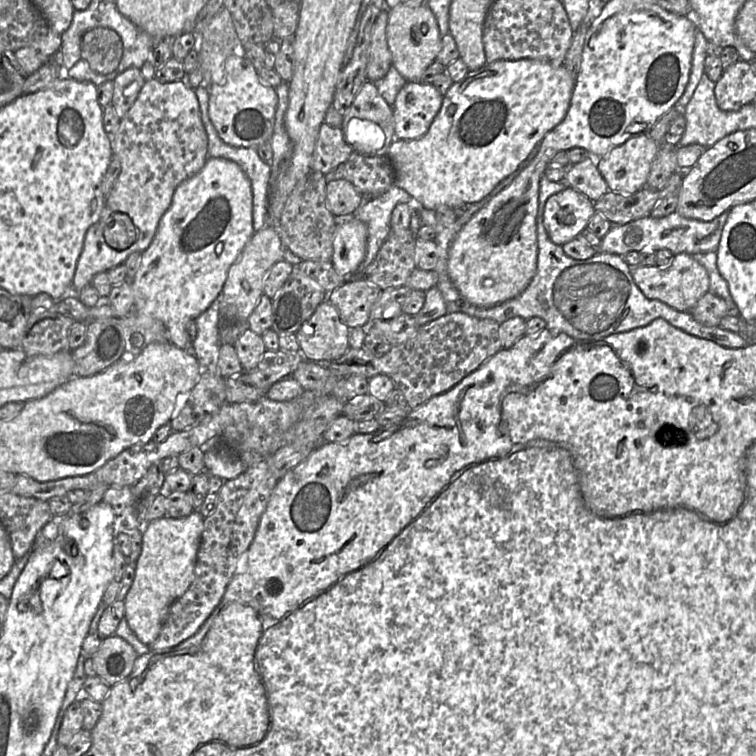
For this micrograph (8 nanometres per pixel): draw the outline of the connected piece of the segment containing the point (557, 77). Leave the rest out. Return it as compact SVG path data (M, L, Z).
M535 59L497 60L490 64L486 63L477 70L469 71L464 79L454 82L443 96L441 109L425 135L413 140L394 139L392 141L386 156L390 159L395 170L395 185L411 196L416 207L432 211L436 211L441 206L454 208L483 200L500 182L515 172L533 149L539 145L544 136L565 118L570 106L575 81L575 78L564 65L552 66L548 62Z

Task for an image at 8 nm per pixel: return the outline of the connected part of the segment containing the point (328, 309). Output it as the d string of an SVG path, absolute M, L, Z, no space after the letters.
M328 300L319 304L295 333L302 356L322 364L334 362L348 351L349 334L350 328Z

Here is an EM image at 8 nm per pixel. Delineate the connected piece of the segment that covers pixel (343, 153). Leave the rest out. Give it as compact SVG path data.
M323 122L319 128L311 168L325 175L339 164L345 163L351 153L352 149L346 143L341 127L331 127Z

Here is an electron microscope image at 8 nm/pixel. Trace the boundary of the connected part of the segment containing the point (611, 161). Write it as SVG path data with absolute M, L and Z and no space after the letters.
M648 133L635 135L623 144L612 148L605 156L596 158L597 167L609 190L618 194L634 194L647 184L652 162L660 147Z

